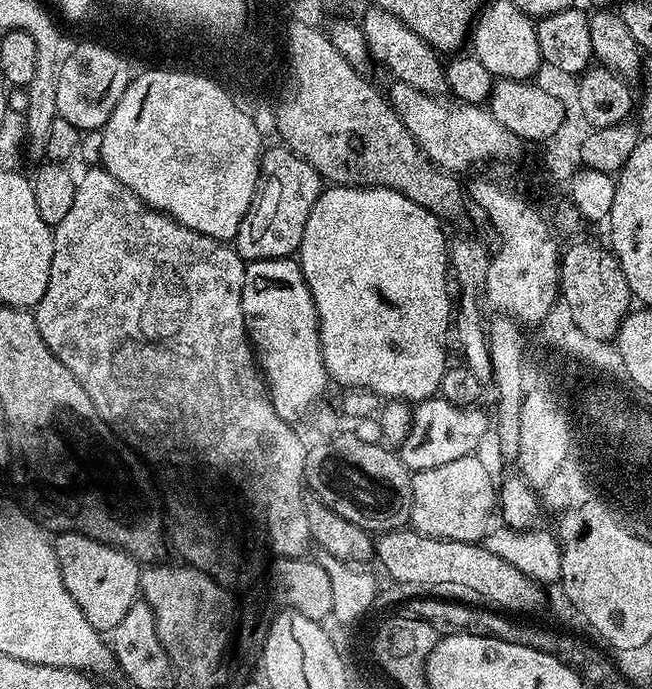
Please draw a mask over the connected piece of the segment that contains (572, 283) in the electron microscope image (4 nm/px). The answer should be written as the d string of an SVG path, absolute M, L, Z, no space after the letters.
M576 240L569 248L563 249L560 257L560 290L562 304L568 307L568 316L572 319L571 327L586 334L589 338L615 341L619 336L624 320L628 317L634 304L630 286L626 282L626 274L622 274L618 258L612 253L611 247L599 244L596 240Z

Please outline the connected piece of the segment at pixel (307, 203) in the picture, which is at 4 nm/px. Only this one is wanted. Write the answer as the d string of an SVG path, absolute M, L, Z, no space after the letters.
M287 146L272 148L260 157L260 174L256 178L254 199L234 241L236 252L245 262L282 259L299 253L306 218L322 191L322 178L299 154Z

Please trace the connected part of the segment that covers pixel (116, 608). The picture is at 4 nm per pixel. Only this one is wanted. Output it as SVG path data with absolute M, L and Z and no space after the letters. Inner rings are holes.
M64 530L55 537L54 554L61 568L62 582L71 598L77 602L78 609L86 616L86 622L97 628L101 634L111 633L122 618L126 618L126 610L137 603L140 596L141 565L128 552L103 540L95 540L79 530Z

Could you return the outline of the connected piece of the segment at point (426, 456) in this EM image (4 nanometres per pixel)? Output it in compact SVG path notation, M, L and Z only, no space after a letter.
M443 398L419 401L412 410L410 434L398 446L401 462L413 473L430 470L434 466L446 466L446 462L458 462L458 458L473 455L476 447L490 432L490 416L480 406L460 408Z

